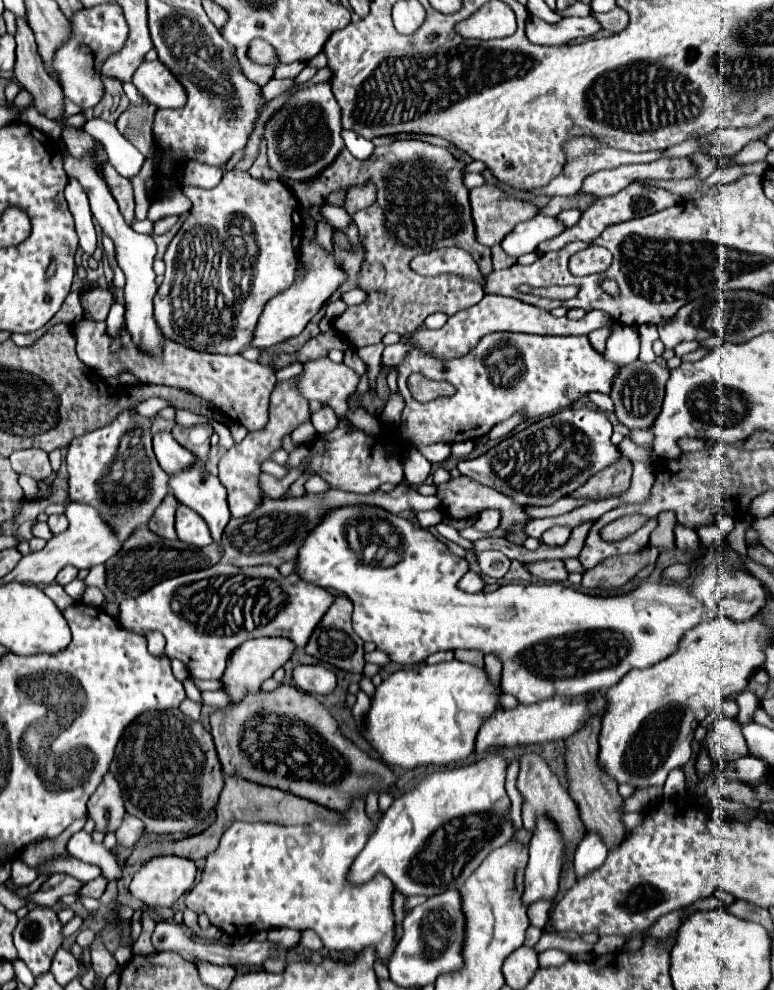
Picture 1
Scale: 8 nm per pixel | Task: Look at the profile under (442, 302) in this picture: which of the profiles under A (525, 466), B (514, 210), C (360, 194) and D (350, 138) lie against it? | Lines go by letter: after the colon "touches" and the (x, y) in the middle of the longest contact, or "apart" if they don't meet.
A: apart
B: touches (473, 223)
C: touches (360, 186)
D: touches (358, 158)

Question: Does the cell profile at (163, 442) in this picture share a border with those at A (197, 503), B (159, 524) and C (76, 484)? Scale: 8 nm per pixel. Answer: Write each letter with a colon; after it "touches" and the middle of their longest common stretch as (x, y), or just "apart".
A: touches (184, 468)
B: apart
C: touches (156, 458)

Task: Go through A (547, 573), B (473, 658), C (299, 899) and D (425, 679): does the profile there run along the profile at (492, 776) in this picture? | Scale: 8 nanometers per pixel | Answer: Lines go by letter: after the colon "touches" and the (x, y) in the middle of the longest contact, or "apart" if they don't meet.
A: apart
B: apart
C: touches (369, 879)
D: touches (447, 765)

